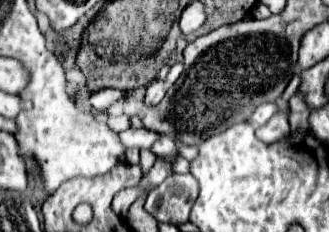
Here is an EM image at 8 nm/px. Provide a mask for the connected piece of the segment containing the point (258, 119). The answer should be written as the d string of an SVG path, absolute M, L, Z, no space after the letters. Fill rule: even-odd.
M262 103L262 105L258 105L258 109L252 113L250 123L252 123L254 127L262 127L262 125L266 125L266 121L269 121L274 113L276 113L276 104Z

